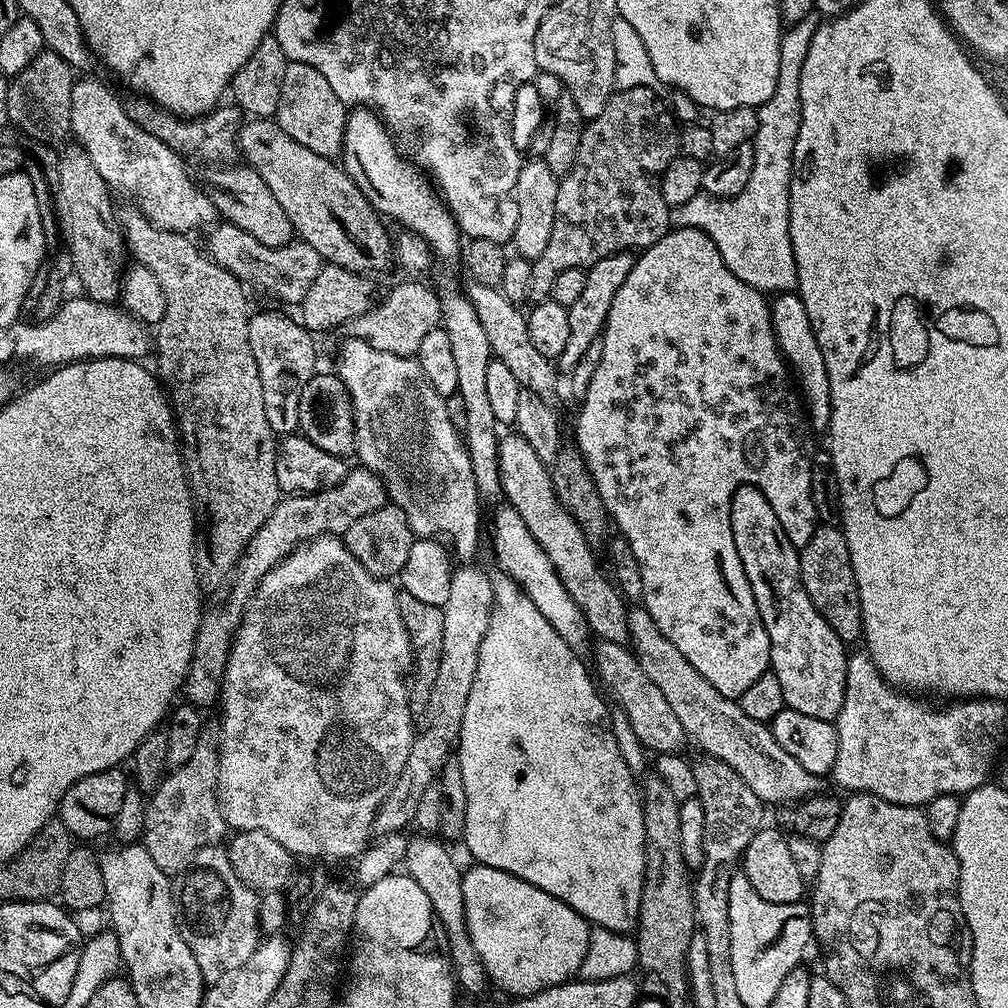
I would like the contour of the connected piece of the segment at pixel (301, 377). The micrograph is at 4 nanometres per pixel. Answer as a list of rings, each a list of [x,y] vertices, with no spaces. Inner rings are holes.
[[[253,311],[248,318],[250,350],[258,362],[258,378],[262,378],[262,402],[266,406],[266,422],[277,437],[293,435],[299,429],[298,406],[302,390],[306,390],[313,376],[317,375],[316,344],[299,319],[283,316],[280,312]]]

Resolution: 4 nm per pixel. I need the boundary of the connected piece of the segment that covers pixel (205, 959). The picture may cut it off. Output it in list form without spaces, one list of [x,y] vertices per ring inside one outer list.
[[[211,844],[198,850],[173,881],[175,922],[190,947],[205,981],[214,982],[230,970],[238,970],[261,942],[259,904],[261,897],[238,878],[230,866],[227,847]]]

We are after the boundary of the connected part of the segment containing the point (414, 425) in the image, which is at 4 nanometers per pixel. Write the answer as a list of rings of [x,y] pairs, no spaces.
[[[348,338],[340,348],[338,375],[352,400],[356,431],[355,459],[360,459],[357,461],[384,483],[389,501],[398,505],[402,514],[406,514],[413,537],[447,542],[451,551],[464,559],[461,561],[471,561],[468,559],[476,552],[476,535],[480,532],[482,497],[476,489],[474,470],[470,470],[470,454],[462,439],[462,432],[454,428],[446,414],[445,397],[440,396],[430,382],[426,382],[422,366],[413,357],[390,354],[355,338]]]

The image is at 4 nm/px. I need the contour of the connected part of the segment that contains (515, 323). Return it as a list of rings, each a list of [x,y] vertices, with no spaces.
[[[475,282],[469,283],[469,288],[466,288],[466,295],[468,298],[468,301],[472,303],[474,306],[474,310],[478,310],[478,322],[482,322],[482,327],[486,329],[486,339],[490,342],[490,350],[492,351],[493,357],[497,360],[501,360],[503,364],[510,369],[510,371],[513,372],[514,378],[518,378],[518,382],[520,383],[521,389],[533,392],[534,394],[538,394],[539,396],[545,397],[545,398],[552,398],[552,395],[556,392],[556,376],[558,377],[558,368],[553,361],[548,360],[545,358],[545,356],[542,355],[542,353],[537,350],[530,338],[530,330],[528,329],[528,317],[525,315],[523,311],[517,305],[511,304],[511,302],[500,293],[499,287],[491,288],[490,286],[486,286],[485,284],[477,284]]]

